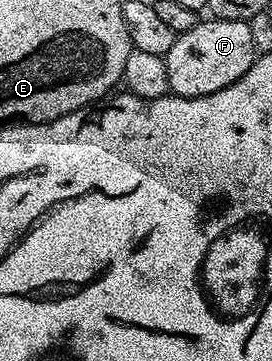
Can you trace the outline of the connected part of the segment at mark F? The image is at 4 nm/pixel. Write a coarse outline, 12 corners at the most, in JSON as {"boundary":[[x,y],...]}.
{"boundary":[[205,18],[165,57],[175,96],[206,96],[253,65],[249,22]]}

